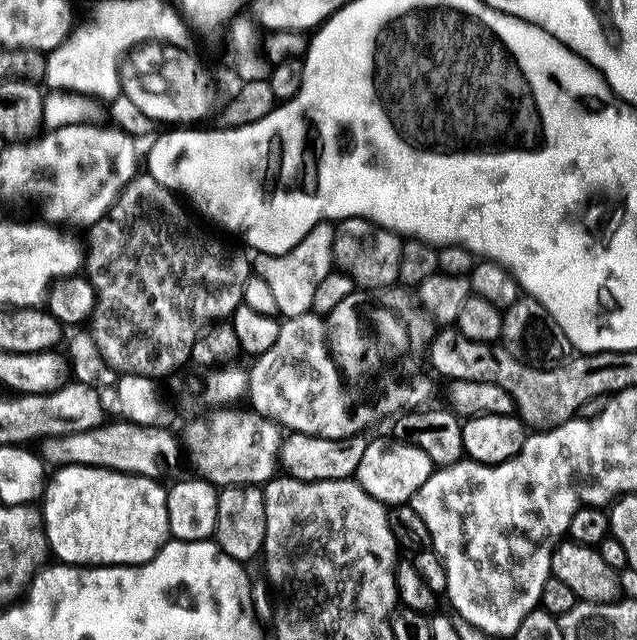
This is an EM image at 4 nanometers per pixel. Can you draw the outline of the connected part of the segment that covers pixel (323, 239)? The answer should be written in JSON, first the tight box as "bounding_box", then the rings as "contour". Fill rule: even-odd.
{"bounding_box":[252,223,335,318],"contour":[[[329,223],[317,224],[296,246],[284,254],[257,253],[252,260],[253,275],[264,278],[278,307],[278,316],[285,318],[304,314],[312,309],[312,297],[317,287],[335,267],[334,228]]]}

